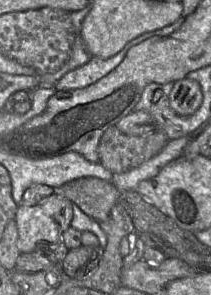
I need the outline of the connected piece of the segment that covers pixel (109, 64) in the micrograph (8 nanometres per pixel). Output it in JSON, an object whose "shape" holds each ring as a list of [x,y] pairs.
{"shape":[[[180,17],[176,22],[173,24],[170,24],[168,26],[165,26],[161,29],[154,30],[151,32],[144,33],[135,39],[129,41],[122,50],[120,50],[117,54],[114,56],[107,58],[107,59],[101,59],[95,56],[92,56],[87,63],[84,65],[71,70],[67,72],[54,86],[56,91],[69,91],[74,89],[80,89],[87,87],[105,75],[107,75],[109,72],[111,72],[113,69],[115,69],[125,58],[128,50],[133,47],[134,45],[137,45],[144,41],[145,39],[148,39],[152,36],[168,36],[171,33],[177,31],[181,25],[184,22],[183,17]]]}

